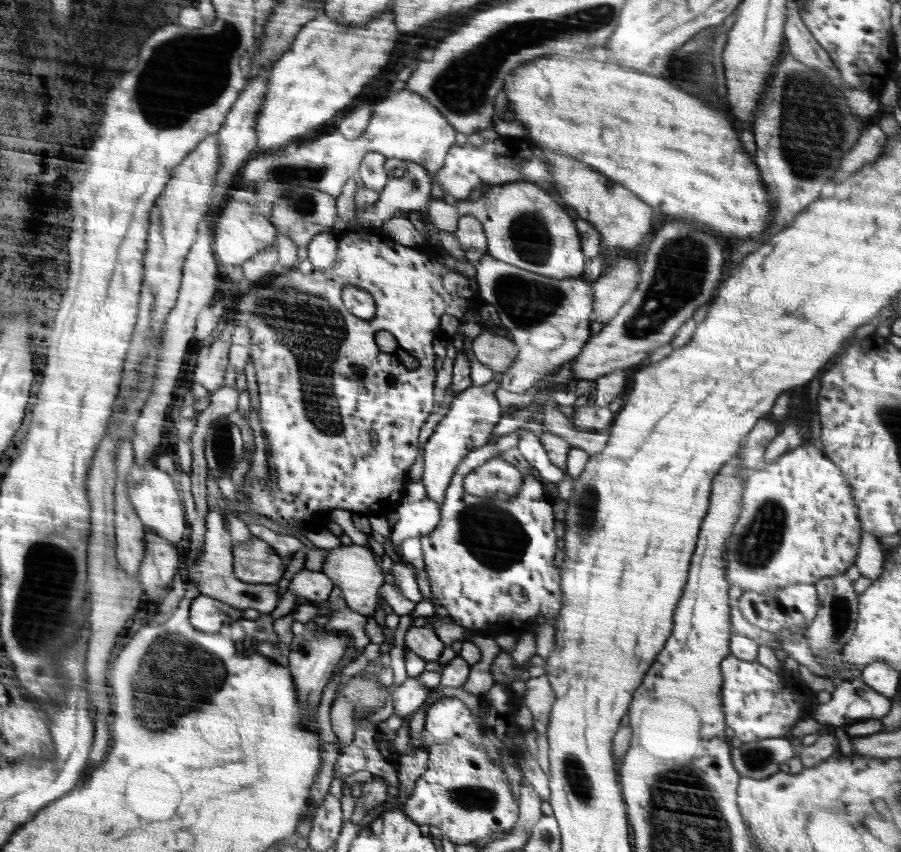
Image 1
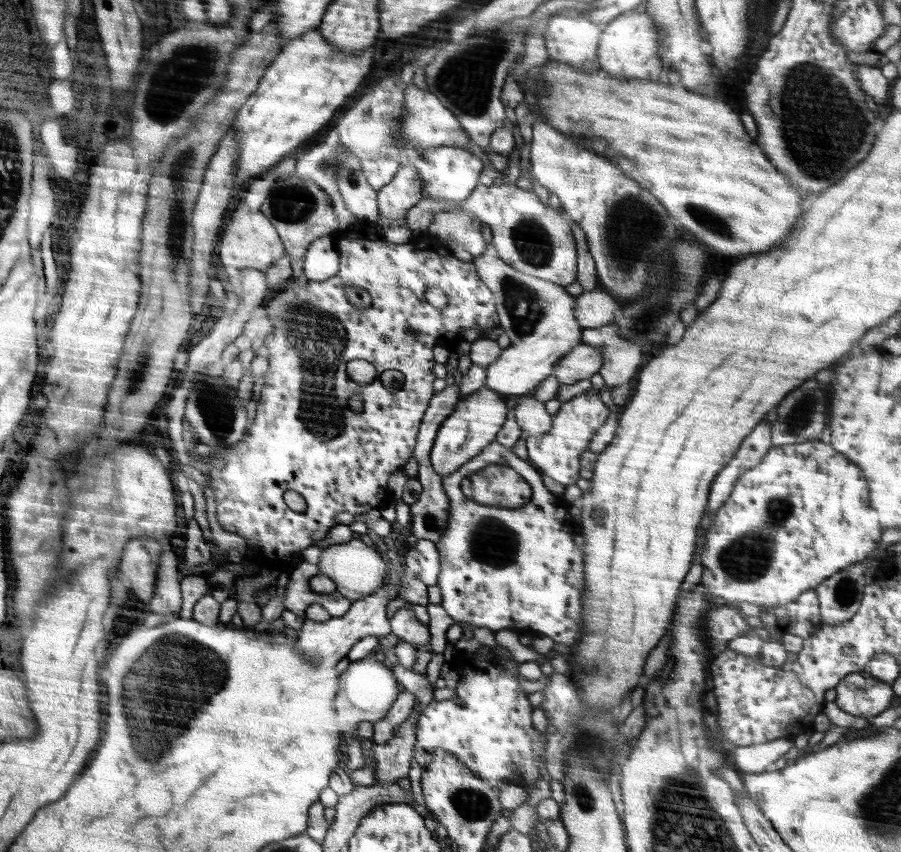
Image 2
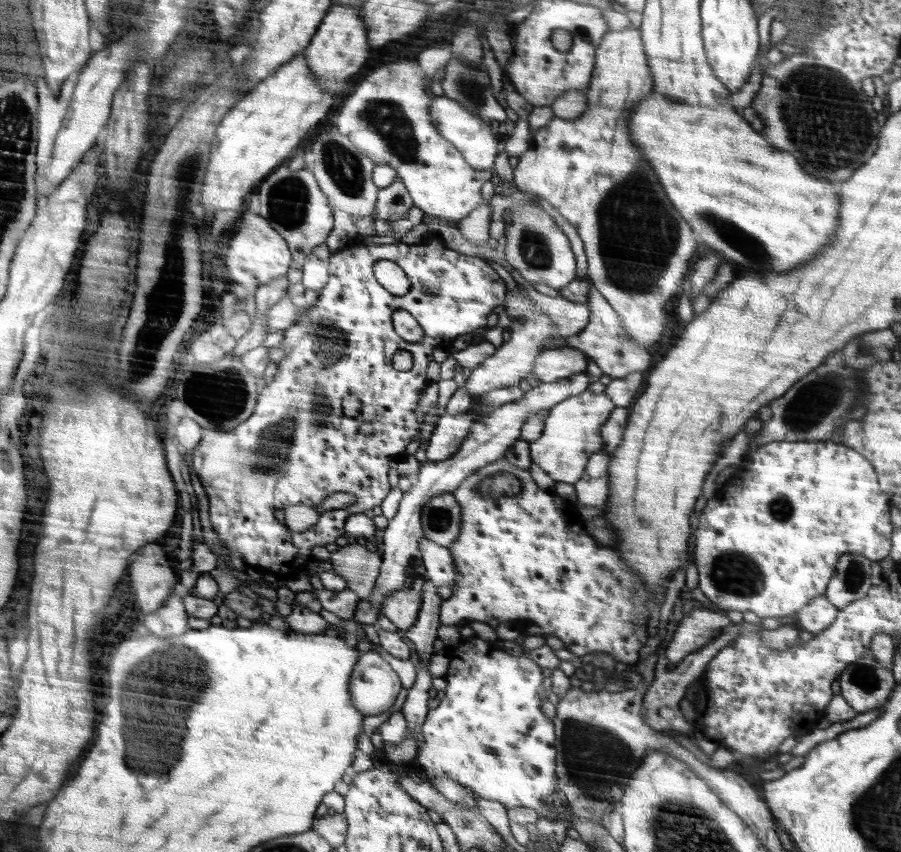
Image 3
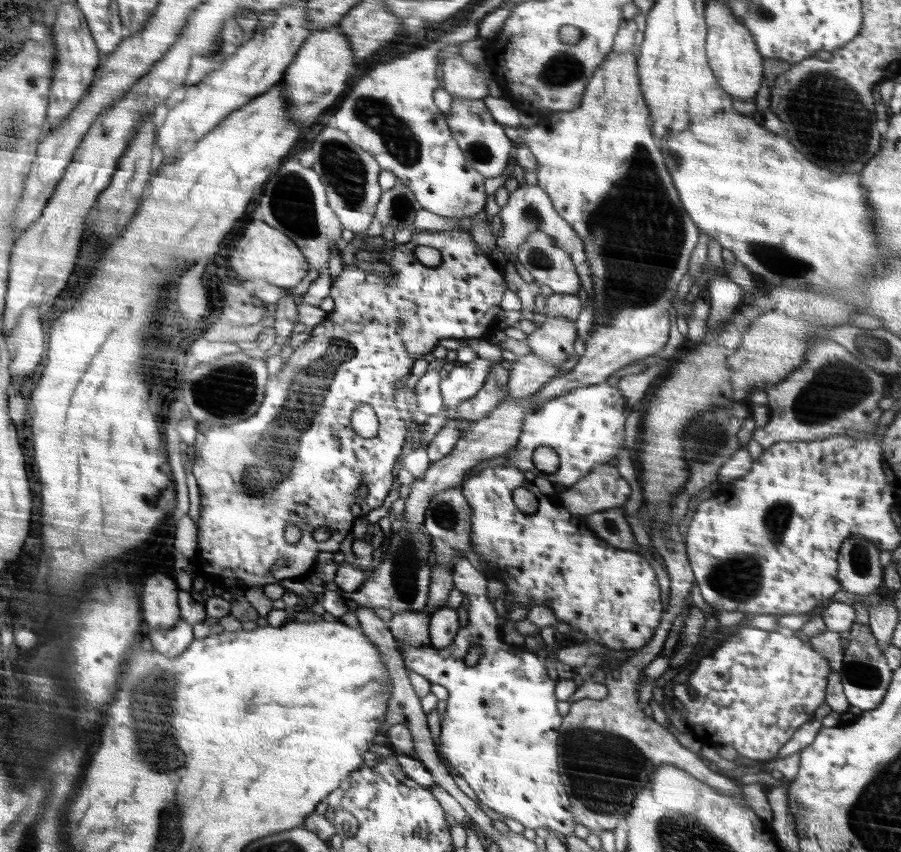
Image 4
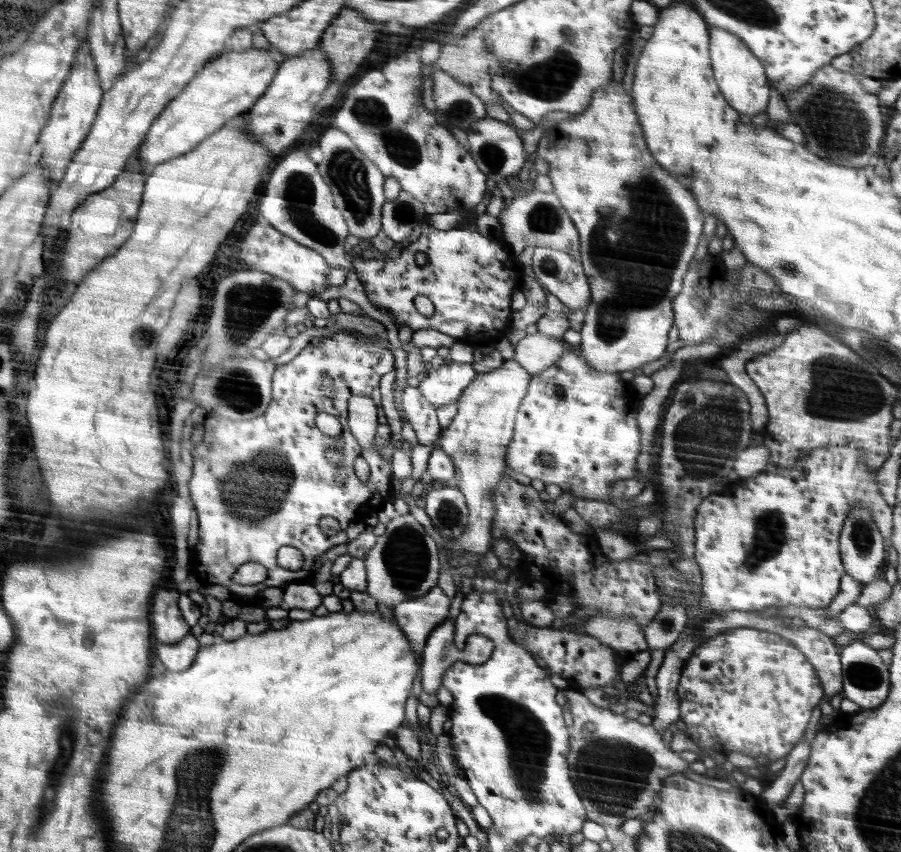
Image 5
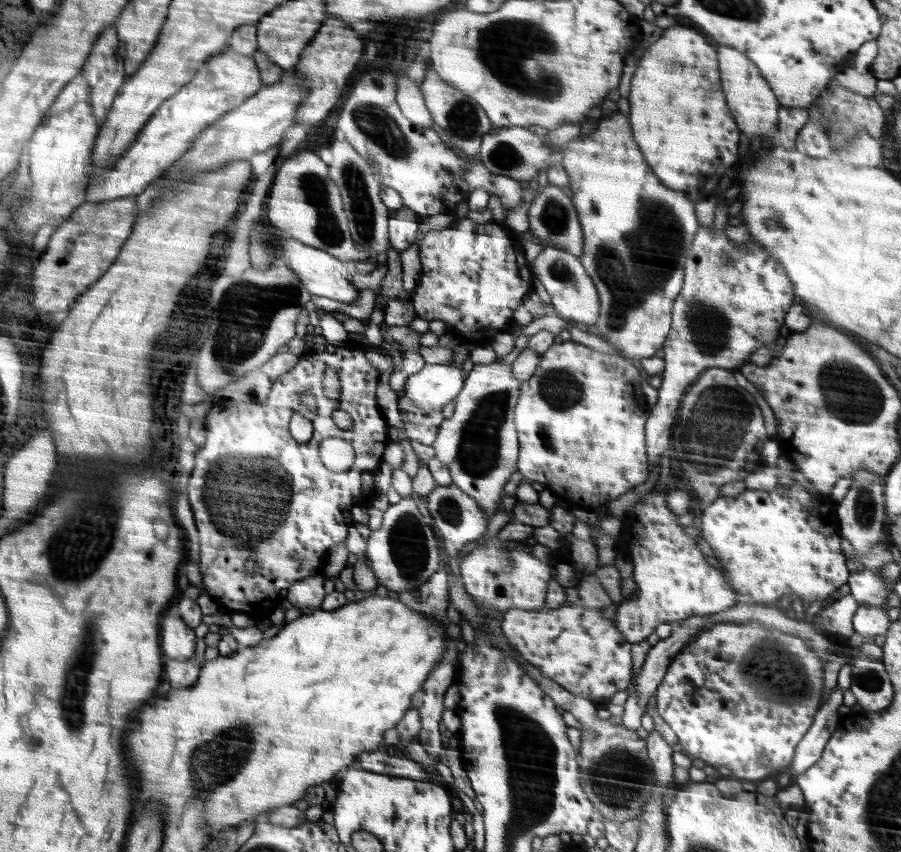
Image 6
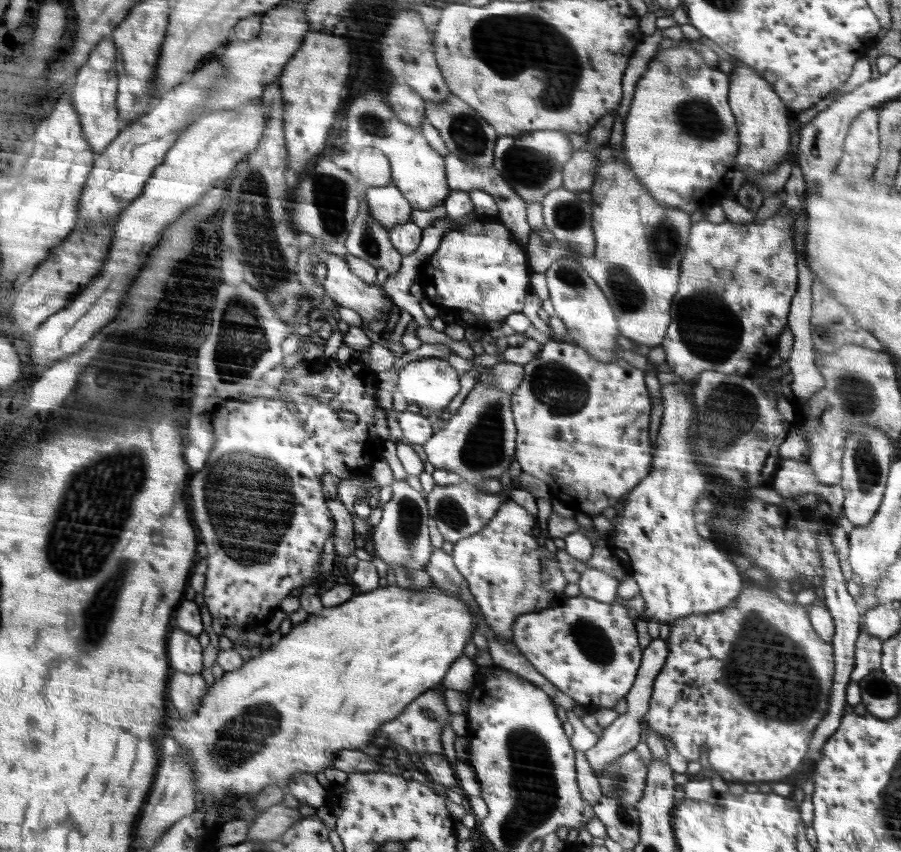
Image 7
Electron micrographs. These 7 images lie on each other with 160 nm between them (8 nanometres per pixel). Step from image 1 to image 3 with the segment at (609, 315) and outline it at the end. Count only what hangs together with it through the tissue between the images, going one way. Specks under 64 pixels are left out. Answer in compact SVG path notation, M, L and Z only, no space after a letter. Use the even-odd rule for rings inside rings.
M528 285L527 293L532 302L536 303L548 314L548 318L554 324L554 338L574 338L588 325L590 319L590 307L566 300L562 296L550 297L534 290Z

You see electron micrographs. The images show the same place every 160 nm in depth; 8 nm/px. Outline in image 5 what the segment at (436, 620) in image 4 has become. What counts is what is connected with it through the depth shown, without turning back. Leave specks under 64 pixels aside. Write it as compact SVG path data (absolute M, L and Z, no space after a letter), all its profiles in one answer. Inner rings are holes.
M450 618L441 622L426 641L422 661L422 688L436 695L436 690L442 684L443 672L447 671L454 662L461 659L461 652L456 648L456 624Z

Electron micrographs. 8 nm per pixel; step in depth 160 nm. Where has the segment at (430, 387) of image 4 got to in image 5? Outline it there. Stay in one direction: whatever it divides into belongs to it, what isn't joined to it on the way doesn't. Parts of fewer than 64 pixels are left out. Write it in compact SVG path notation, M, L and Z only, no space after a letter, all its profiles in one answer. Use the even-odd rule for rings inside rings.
M407 386L401 396L402 410L421 444L433 444L442 432L437 406L422 396L416 386Z

